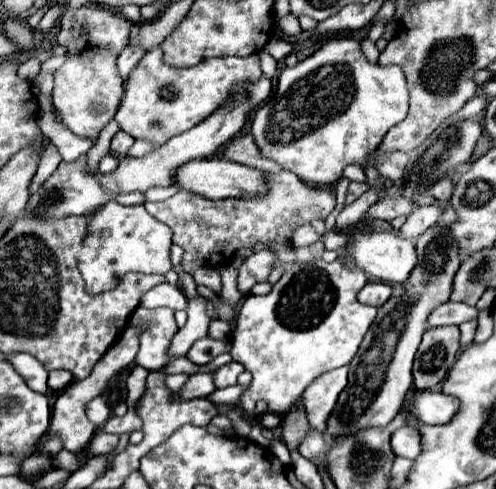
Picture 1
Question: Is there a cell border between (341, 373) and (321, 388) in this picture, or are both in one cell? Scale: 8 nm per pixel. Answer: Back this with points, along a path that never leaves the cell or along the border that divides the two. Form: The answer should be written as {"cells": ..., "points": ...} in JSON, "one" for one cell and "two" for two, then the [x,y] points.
{"cells":"one","points":[[330,379]]}

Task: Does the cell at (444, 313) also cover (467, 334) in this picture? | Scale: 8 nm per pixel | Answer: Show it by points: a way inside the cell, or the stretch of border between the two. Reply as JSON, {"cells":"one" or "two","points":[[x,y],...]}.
{"cells":"two","points":[[459,325],[464,322],[471,321],[473,319],[478,319]]}

